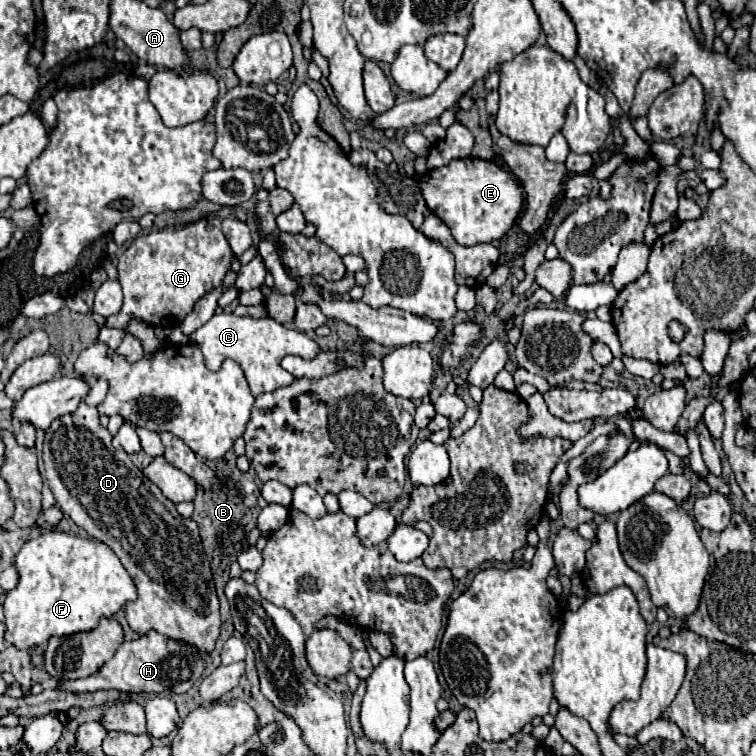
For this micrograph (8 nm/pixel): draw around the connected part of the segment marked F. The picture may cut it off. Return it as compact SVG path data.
M62 531L44 533L26 541L14 557L20 571L16 589L6 593L6 641L18 649L46 645L54 635L74 635L96 629L100 617L116 615L126 603L136 601L136 587L120 559L100 541L72 537Z

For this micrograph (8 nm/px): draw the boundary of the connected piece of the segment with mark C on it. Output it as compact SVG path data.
M214 313L210 321L206 321L198 331L190 335L190 341L202 351L204 363L210 371L218 371L226 359L236 361L242 367L254 397L262 395L264 391L276 391L278 387L290 385L294 381L294 377L280 367L282 357L314 357L318 353L318 345L306 333L288 329L270 317L252 319L236 317L234 313Z

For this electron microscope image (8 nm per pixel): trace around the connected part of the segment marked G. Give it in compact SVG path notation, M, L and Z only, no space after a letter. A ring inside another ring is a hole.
M216 217L184 227L153 228L146 235L138 235L118 259L118 281L124 291L124 305L116 315L106 317L106 327L128 329L132 317L150 327L176 327L200 297L220 285L232 259L234 253Z

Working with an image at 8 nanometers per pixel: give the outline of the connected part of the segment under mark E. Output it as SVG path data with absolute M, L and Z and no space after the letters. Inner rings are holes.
M456 159L444 167L426 171L418 181L428 209L452 231L458 245L478 245L500 239L522 211L522 189L516 177L492 161Z

